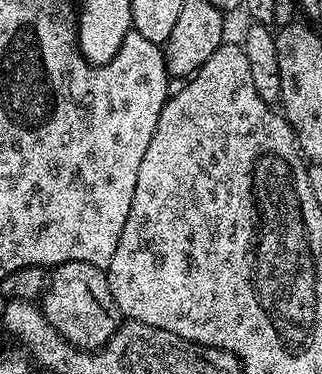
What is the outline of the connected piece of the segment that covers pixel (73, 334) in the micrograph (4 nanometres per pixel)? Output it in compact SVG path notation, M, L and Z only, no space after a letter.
M63 262L48 273L44 292L39 297L42 314L71 344L96 350L115 334L119 323L117 303L111 294L109 277L102 269L87 262Z

